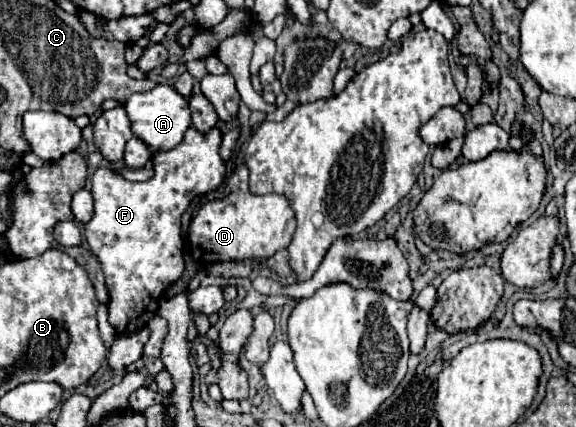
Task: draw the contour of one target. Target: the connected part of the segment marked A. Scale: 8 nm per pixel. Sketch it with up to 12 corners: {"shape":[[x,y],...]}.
{"shape":[[170,85],[124,105],[132,133],[152,153],[190,127],[188,101]]}

